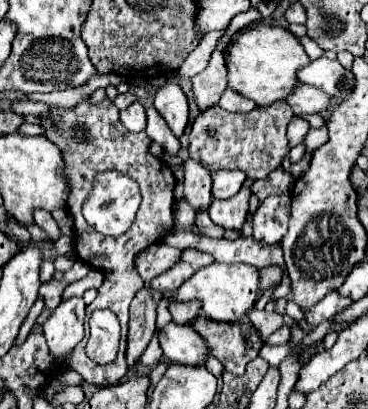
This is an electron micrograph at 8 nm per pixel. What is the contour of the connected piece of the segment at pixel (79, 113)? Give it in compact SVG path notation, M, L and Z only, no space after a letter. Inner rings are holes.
M88 99L82 101L74 109L60 109L60 107L50 107L52 115L44 117L42 127L46 129L46 137L58 145L62 151L62 157L66 159L66 183L70 185L70 197L66 201L66 209L74 219L74 231L76 231L76 251L94 269L104 271L104 283L98 289L98 297L86 306L85 309L85 336L76 346L70 355L70 369L82 375L84 381L98 385L98 387L108 387L116 385L128 371L126 367L126 331L128 331L128 305L138 289L144 287L144 281L138 277L138 271L134 269L134 257L146 249L148 245L160 241L166 237L166 233L172 231L172 207L174 207L174 185L176 179L160 159L148 153L150 149L150 137L140 131L140 133L130 133L126 131L120 122L119 109L108 99L104 99L100 105L92 105ZM100 171L120 171L132 179L138 181L140 191L142 191L142 205L138 209L136 221L120 237L104 237L96 229L92 229L84 217L82 217L82 203L90 193L94 175ZM104 307L110 309L118 315L120 329L122 329L122 341L118 347L118 357L108 363L108 365L98 365L86 357L85 345L90 336L88 326L89 317L92 311Z

